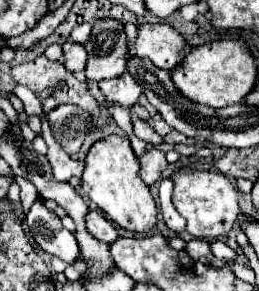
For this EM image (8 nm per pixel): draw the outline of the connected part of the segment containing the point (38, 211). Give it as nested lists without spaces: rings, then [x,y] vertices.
[[[36,200],[26,216],[26,222],[28,222],[28,228],[30,228],[34,242],[44,252],[60,258],[66,264],[76,262],[76,258],[78,258],[76,238],[72,232],[68,232],[62,226],[60,218],[54,212],[46,210],[46,206]]]

